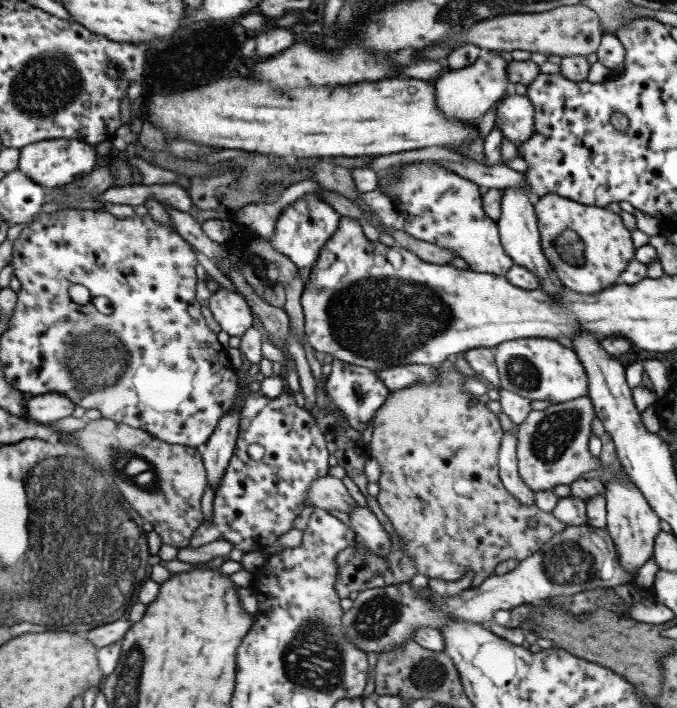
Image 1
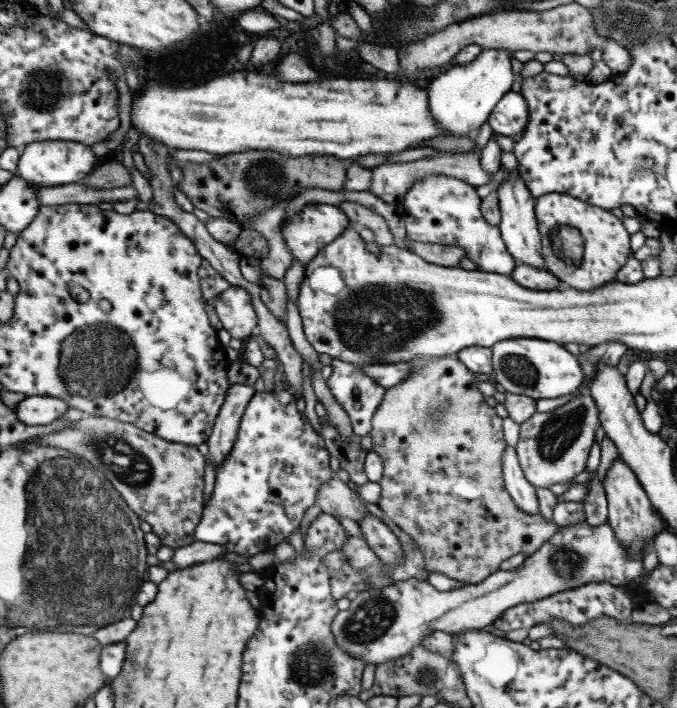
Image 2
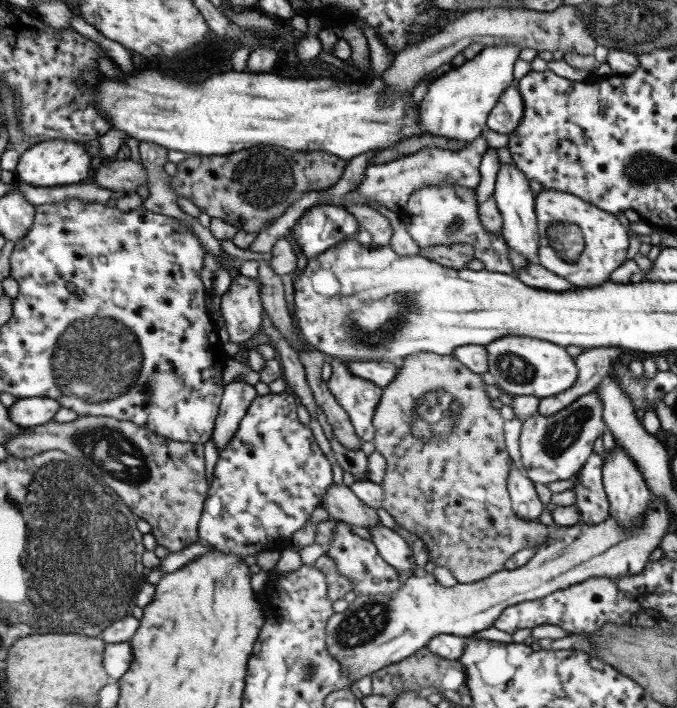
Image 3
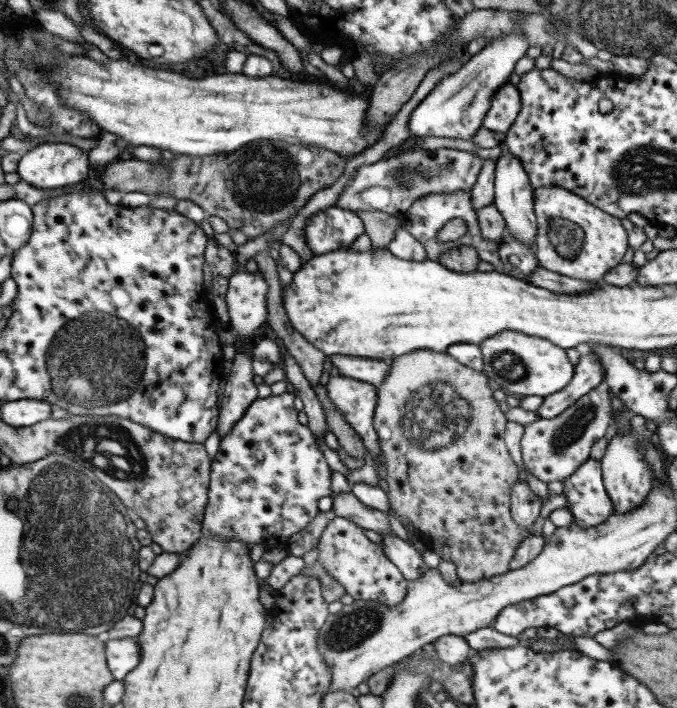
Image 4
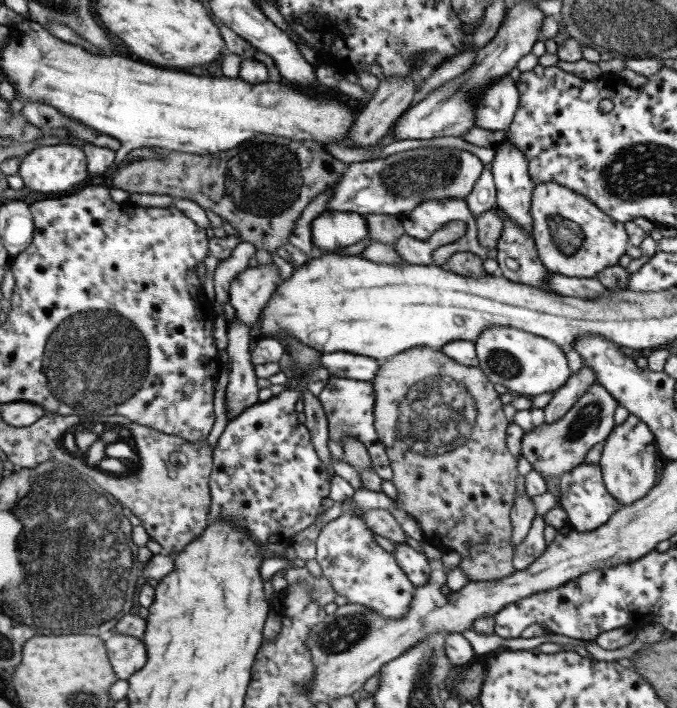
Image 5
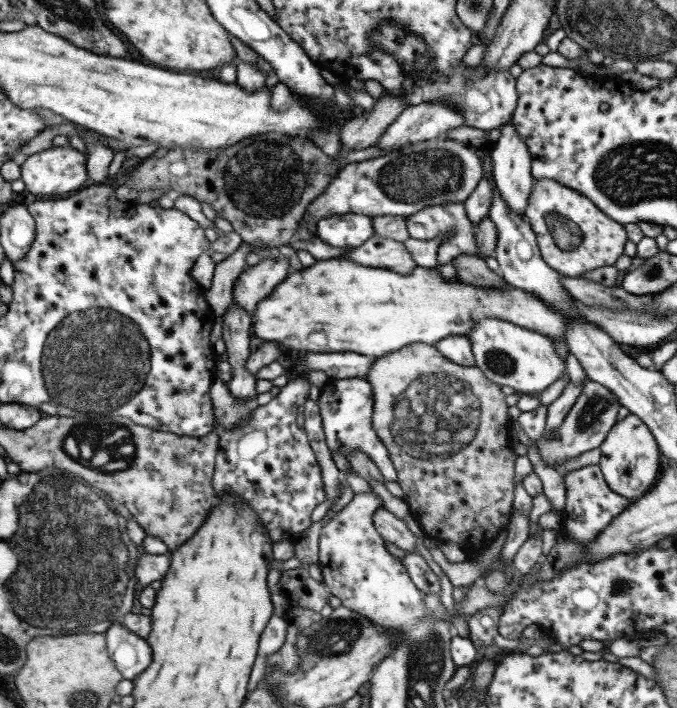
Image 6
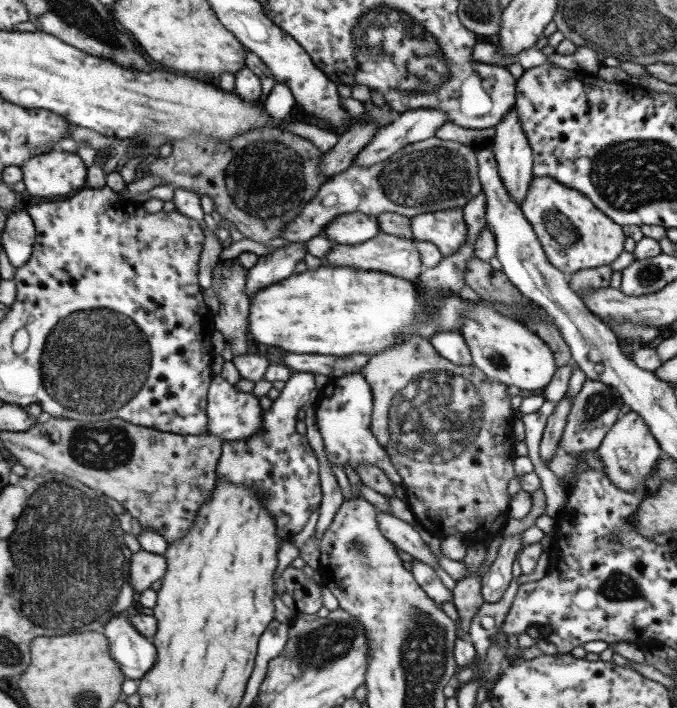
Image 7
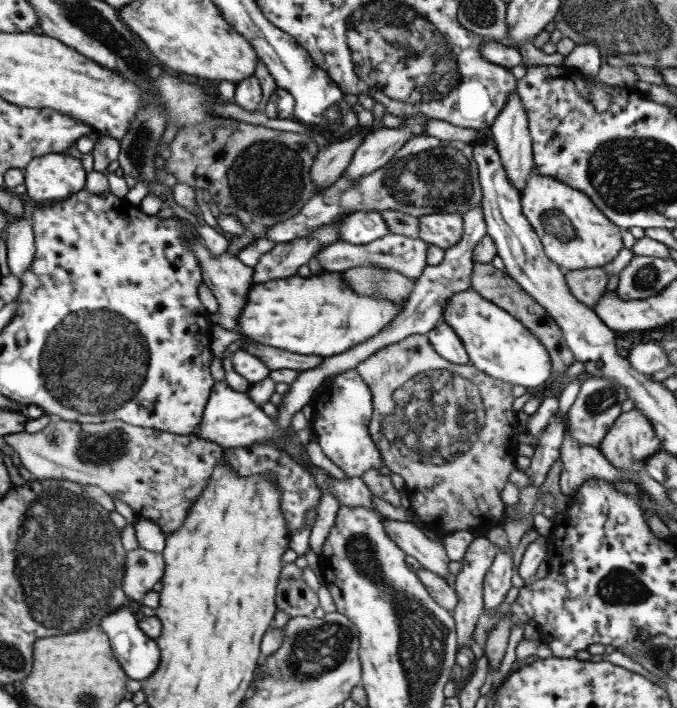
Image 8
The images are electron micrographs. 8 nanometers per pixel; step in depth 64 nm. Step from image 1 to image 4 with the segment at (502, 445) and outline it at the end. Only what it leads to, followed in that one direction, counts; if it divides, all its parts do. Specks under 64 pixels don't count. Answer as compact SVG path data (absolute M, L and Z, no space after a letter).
M518 480L512 485L510 493L510 516L519 527L529 528L537 519L542 501L527 487L526 482Z

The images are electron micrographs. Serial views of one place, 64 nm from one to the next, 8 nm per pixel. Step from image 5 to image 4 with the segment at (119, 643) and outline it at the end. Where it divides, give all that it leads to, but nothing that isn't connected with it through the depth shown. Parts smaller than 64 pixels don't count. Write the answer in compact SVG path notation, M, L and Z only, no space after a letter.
M129 638L109 639L104 642L105 662L113 680L121 681L129 670L139 664L139 645Z

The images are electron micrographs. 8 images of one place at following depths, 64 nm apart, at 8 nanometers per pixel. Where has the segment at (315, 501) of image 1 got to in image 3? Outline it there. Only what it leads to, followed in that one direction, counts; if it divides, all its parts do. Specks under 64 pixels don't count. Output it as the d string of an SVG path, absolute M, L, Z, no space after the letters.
M332 484L322 497L321 508L325 510L331 520L343 521L347 525L365 528L380 524L376 510L360 502L348 487Z

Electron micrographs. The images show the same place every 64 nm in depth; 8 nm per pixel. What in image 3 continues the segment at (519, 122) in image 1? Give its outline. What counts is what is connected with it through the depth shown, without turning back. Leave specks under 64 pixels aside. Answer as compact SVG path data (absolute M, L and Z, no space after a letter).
M508 87L499 94L495 105L490 110L485 127L497 134L510 134L523 115L523 101L518 90Z

